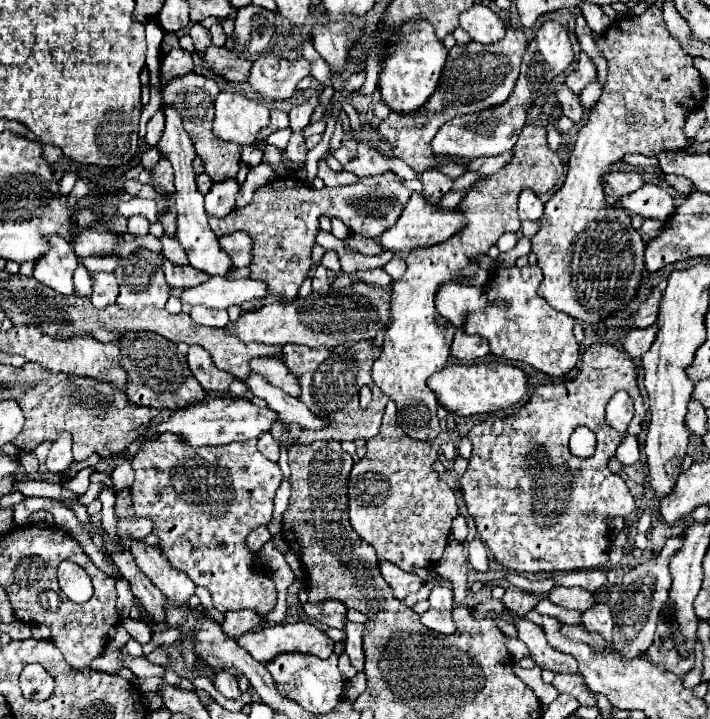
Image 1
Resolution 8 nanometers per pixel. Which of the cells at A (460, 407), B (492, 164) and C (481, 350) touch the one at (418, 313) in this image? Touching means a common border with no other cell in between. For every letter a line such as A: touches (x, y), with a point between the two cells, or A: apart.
A: touches (430, 388)
B: touches (501, 167)
C: touches (452, 341)

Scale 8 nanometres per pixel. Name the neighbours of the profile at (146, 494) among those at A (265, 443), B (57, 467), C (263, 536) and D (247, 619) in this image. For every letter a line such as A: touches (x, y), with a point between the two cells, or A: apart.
A: touches (262, 453)
B: apart
C: touches (248, 536)
D: touches (248, 609)

